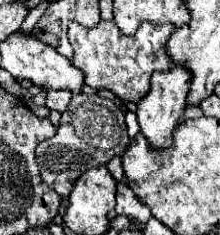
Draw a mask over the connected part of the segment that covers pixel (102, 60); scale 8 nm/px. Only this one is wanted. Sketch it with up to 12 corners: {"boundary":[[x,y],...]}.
{"boundary":[[114,21],[70,23],[84,83],[126,103],[166,71],[176,27],[120,35]]}

